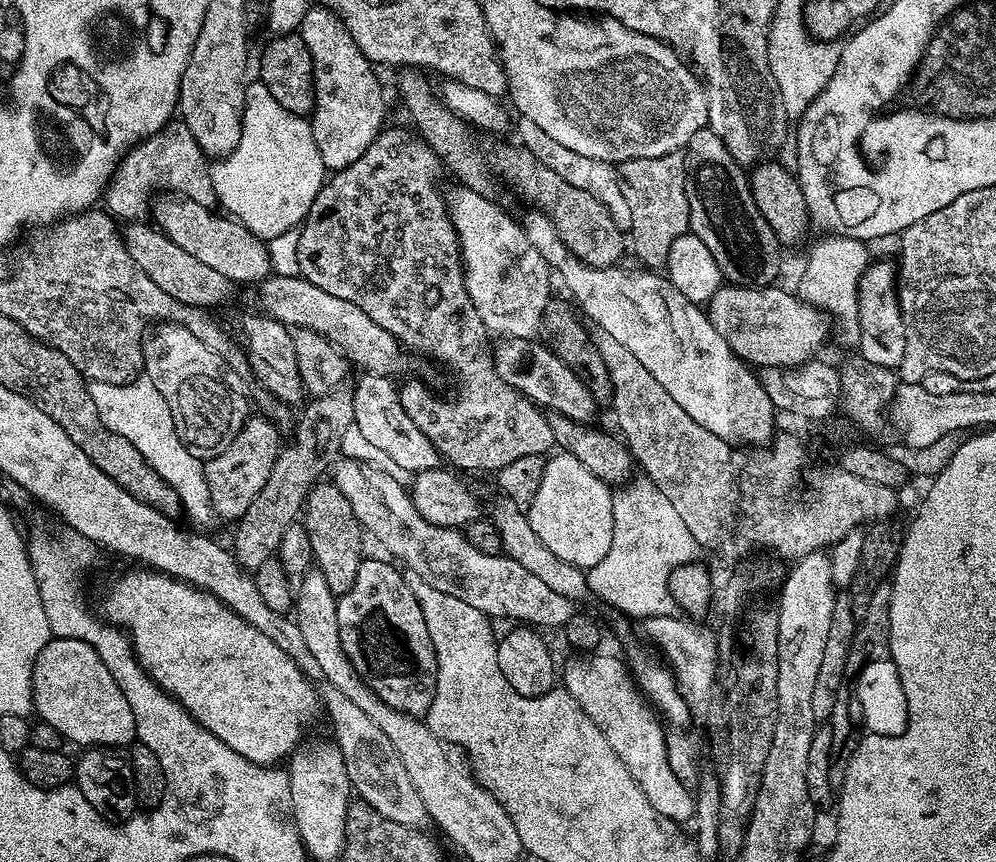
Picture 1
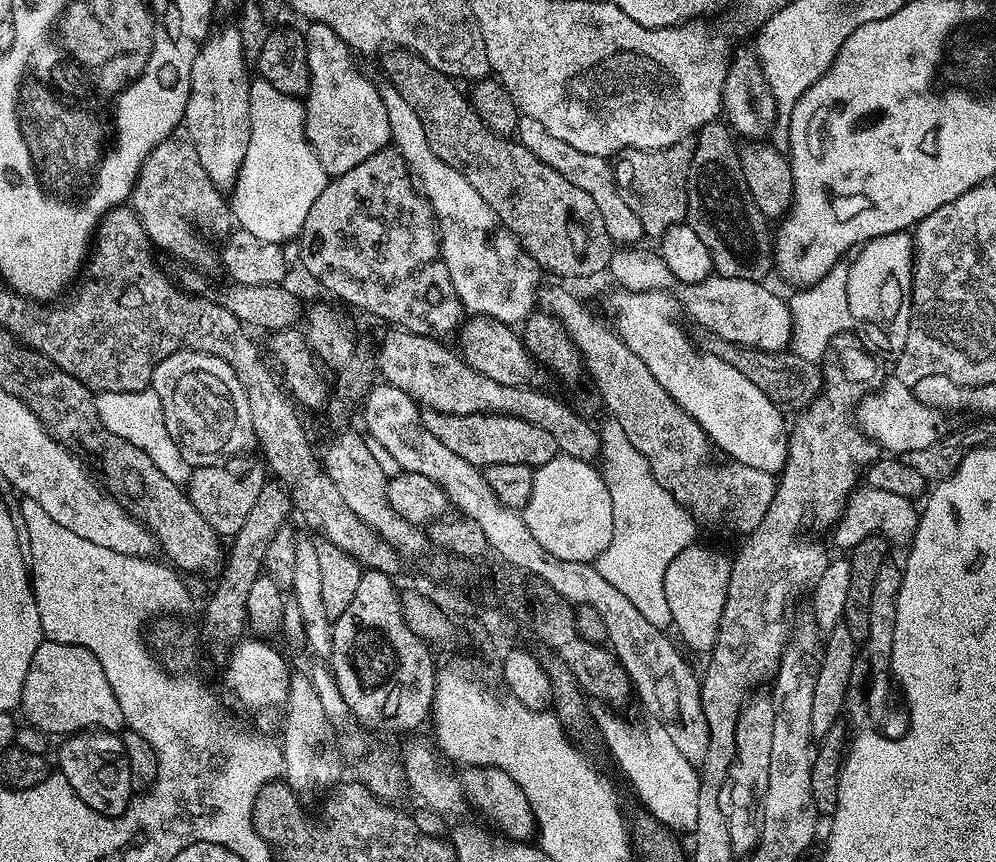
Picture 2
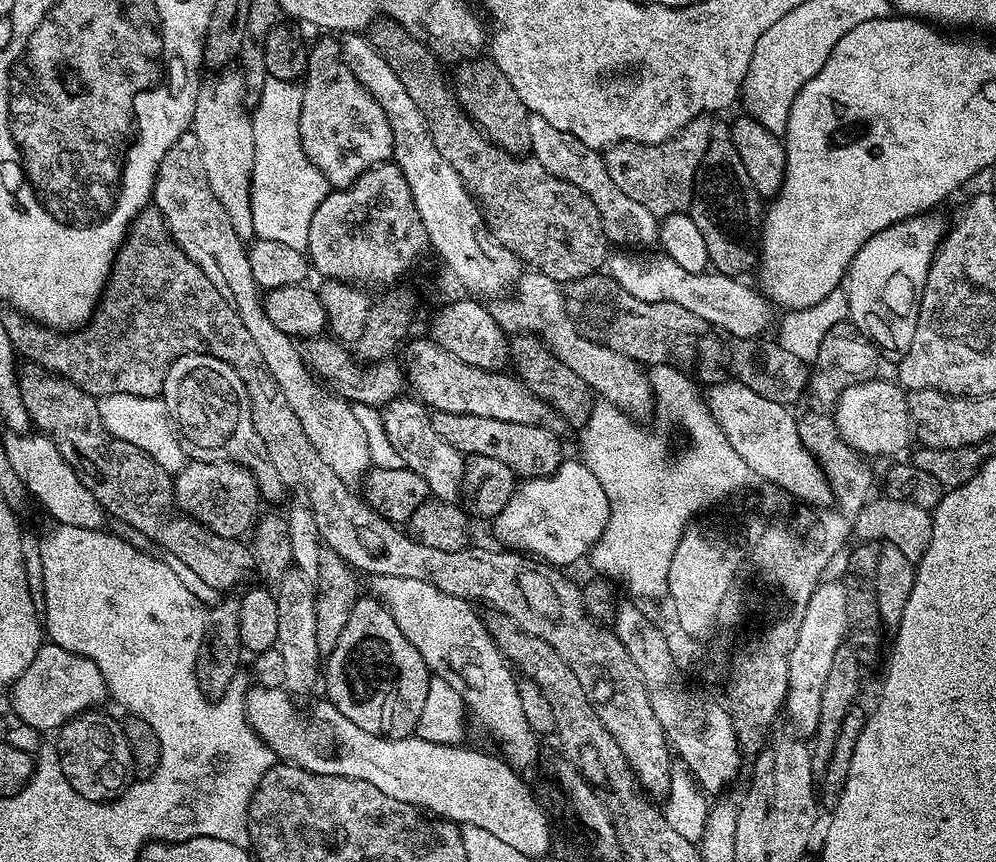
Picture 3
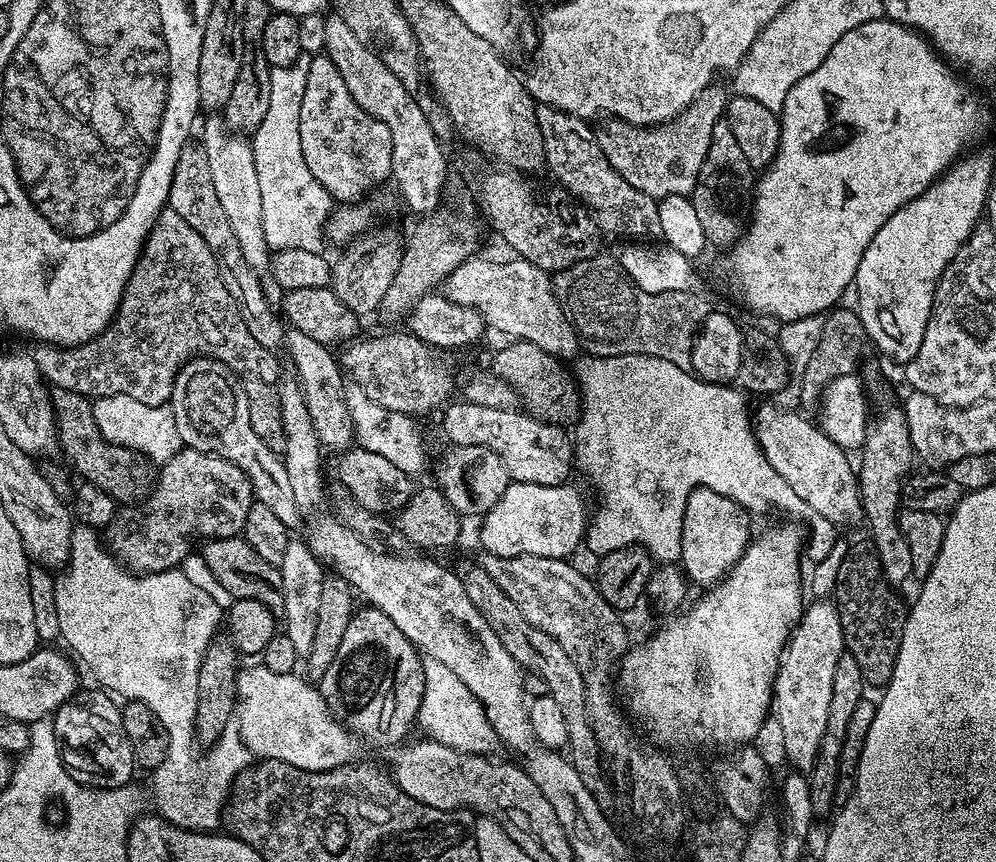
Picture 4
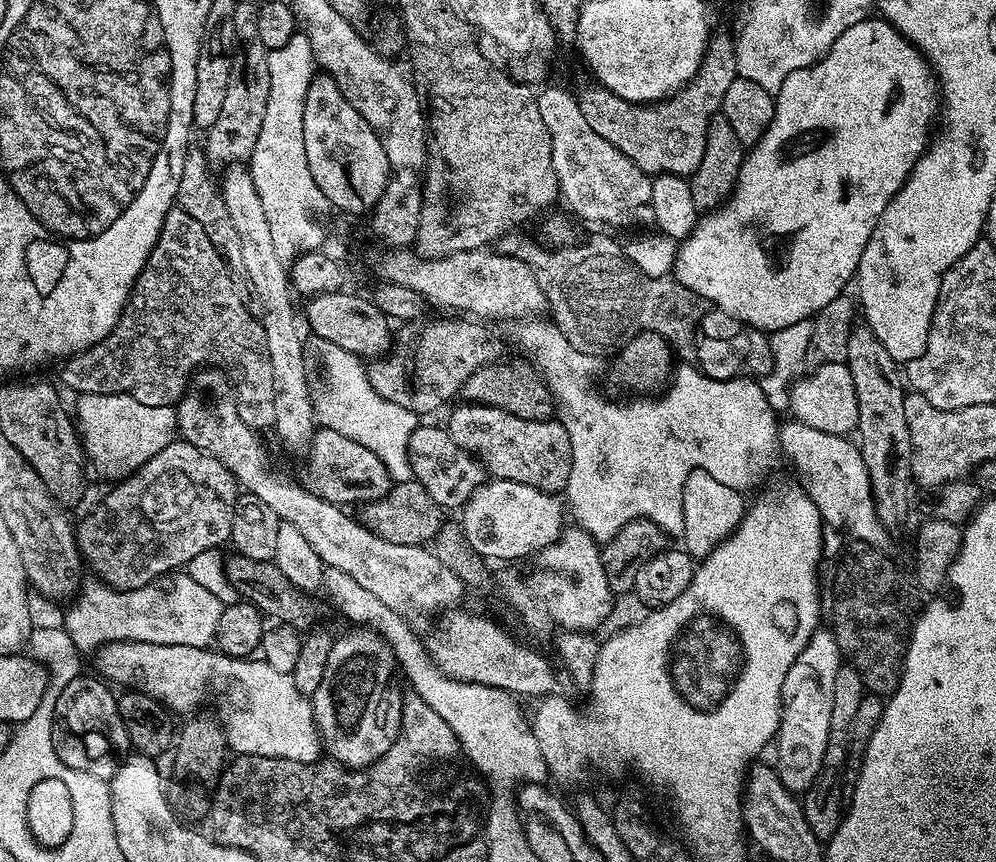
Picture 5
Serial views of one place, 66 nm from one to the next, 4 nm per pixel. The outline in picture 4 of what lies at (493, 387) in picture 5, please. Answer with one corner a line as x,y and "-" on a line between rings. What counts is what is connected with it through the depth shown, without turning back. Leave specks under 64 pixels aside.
513,339
505,348
498,349
490,364
494,375
516,389
519,403
525,404
523,407
527,415
546,424
572,426
580,418
582,401
575,375
563,367
567,368
557,357
542,350
542,346
534,346
534,342
518,339

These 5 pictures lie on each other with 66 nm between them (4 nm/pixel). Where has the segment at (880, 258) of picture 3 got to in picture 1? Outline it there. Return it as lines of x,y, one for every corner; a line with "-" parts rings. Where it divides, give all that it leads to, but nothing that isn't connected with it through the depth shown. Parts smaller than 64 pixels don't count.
880,260
869,263
860,279
858,290
858,314
860,315
860,342
863,363
878,368
899,369
906,354
906,328
900,313
898,268
895,263

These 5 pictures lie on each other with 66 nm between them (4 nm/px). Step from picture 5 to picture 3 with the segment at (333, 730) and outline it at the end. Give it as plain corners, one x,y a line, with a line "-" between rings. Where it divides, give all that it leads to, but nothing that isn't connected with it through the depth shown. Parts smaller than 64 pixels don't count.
364,594
354,602
354,610
350,610
350,618
338,637
338,646
327,653
326,667
322,672
322,688
325,688
326,699
354,726
362,726
375,736
387,736
397,740
403,736
413,735
418,726
418,718
422,718
422,705
426,703
426,690
430,673
422,654
410,646
410,638
398,630
398,622
390,614
390,610
376,599
375,595

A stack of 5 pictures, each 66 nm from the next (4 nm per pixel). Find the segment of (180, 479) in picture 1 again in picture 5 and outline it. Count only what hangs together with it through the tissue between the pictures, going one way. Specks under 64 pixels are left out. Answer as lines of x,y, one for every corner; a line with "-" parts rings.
86,394
75,397
74,420
87,459
100,467
104,476
123,478
154,458
171,440
177,439
176,410
173,406
145,406
122,394

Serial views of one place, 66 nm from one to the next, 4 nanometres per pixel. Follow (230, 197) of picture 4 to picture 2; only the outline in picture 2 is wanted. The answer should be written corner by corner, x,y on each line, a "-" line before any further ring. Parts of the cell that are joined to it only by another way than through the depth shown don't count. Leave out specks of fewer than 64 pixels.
239,27
218,28
201,43
194,58
194,66
190,70
190,96
186,98
182,127
190,130
199,161
206,168
210,181
221,190
231,190
236,187
240,167
246,158
246,146
250,146
250,64
244,54

